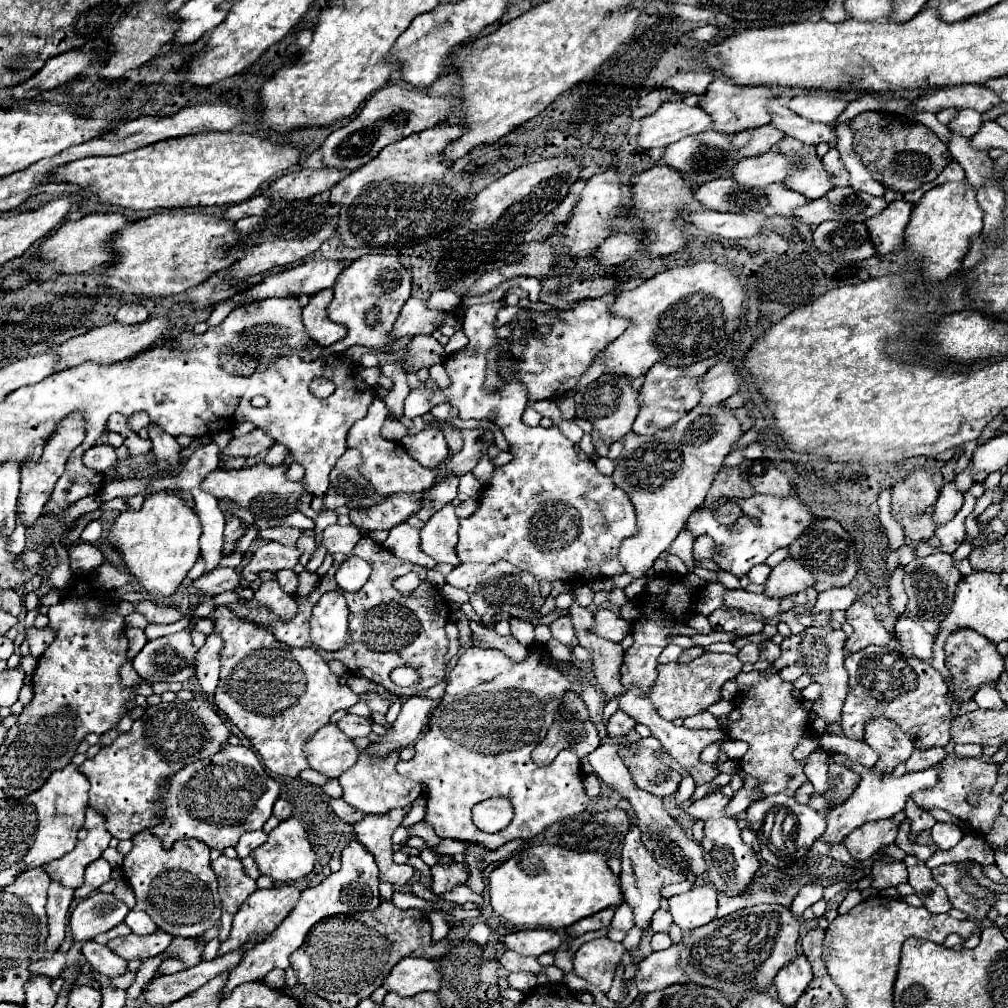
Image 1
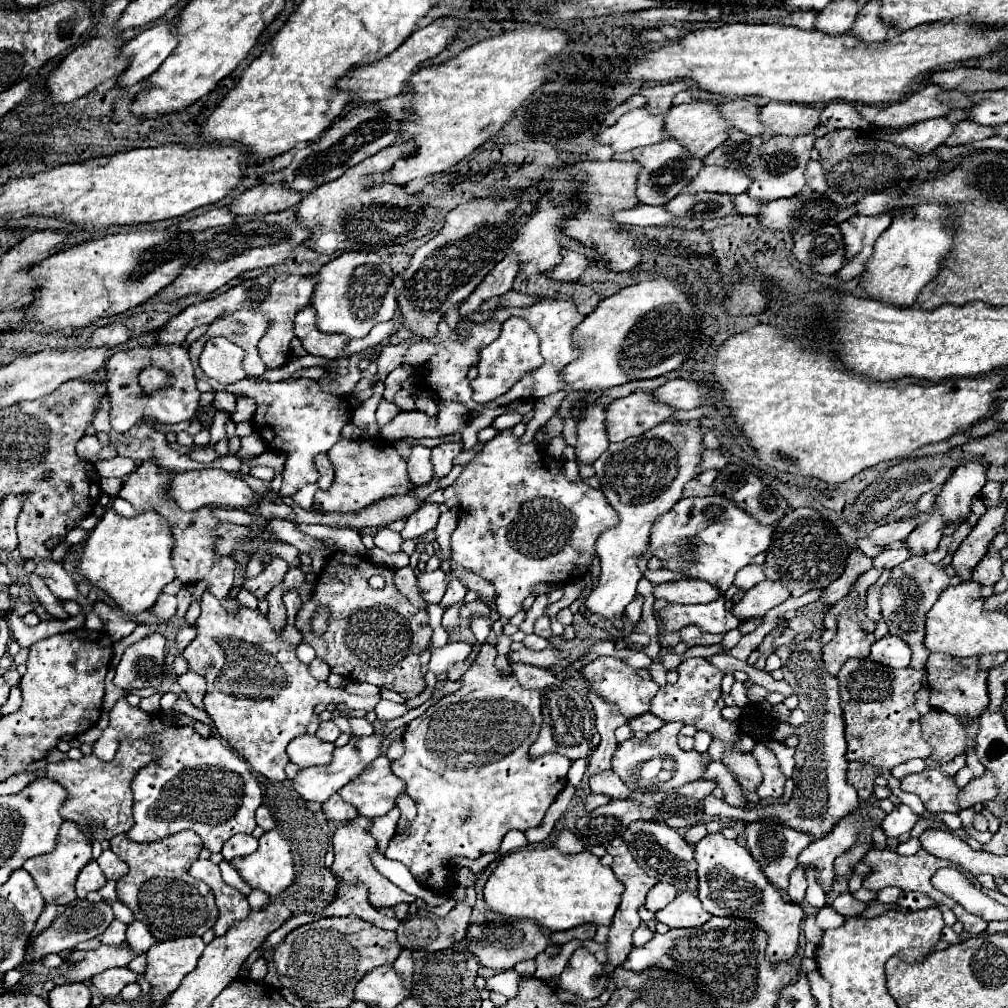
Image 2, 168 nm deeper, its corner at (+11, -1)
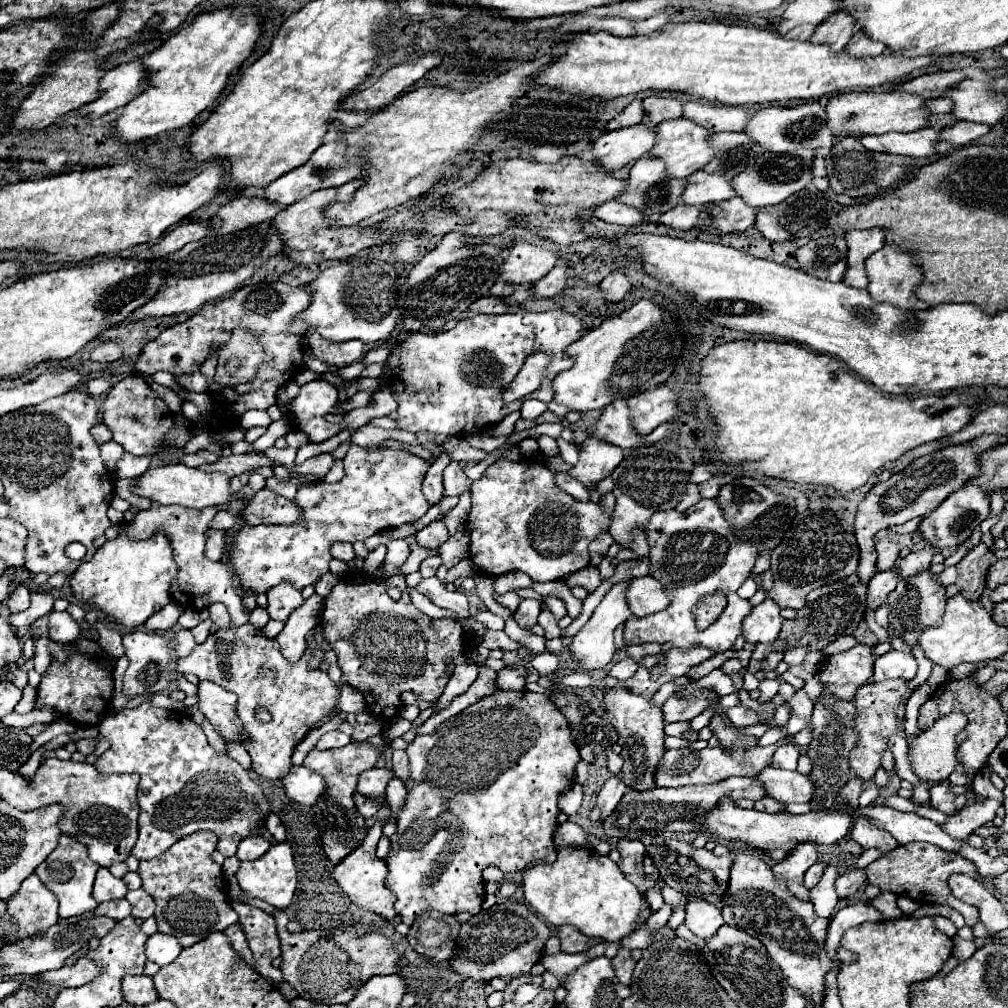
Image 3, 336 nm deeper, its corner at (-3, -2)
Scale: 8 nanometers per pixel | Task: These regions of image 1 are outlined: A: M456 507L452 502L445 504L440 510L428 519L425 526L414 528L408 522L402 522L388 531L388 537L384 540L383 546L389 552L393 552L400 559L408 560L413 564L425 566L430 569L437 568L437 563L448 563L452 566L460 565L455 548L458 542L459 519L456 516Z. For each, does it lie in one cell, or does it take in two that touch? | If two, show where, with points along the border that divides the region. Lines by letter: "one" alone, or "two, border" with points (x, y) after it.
A: two, border (420, 530), (420, 548), (437, 562)

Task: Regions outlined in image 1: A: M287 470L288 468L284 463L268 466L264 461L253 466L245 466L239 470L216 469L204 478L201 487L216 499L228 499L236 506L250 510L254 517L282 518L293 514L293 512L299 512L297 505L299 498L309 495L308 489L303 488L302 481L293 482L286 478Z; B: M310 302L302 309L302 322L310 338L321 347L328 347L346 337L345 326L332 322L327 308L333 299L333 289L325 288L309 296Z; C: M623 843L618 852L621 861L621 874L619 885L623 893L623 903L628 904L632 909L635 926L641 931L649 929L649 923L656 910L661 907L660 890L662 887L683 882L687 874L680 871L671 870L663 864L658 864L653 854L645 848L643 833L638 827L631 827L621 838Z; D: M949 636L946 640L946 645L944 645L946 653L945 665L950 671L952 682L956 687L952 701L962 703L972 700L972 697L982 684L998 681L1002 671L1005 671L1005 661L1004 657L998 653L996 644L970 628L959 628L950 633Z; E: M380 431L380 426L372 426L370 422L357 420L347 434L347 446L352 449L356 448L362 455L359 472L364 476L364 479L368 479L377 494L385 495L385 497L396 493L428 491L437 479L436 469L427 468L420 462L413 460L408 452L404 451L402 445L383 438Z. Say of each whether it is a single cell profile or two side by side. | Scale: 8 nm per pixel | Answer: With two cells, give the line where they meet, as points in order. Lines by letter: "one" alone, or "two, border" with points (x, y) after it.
A: one
B: one
C: one
D: one
E: one

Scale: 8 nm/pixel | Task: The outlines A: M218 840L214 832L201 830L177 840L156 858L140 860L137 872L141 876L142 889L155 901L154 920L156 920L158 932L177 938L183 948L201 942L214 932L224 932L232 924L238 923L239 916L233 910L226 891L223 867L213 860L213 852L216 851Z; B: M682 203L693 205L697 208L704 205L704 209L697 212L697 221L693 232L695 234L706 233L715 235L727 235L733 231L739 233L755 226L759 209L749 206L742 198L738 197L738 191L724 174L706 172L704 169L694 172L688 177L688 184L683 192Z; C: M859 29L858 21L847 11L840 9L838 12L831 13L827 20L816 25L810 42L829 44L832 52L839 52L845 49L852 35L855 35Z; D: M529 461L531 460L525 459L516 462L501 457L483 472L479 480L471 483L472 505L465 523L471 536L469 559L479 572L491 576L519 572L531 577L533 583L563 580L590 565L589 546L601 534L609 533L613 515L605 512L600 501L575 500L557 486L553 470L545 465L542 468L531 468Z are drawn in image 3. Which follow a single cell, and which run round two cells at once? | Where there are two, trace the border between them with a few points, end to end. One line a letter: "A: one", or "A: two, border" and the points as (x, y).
A: one
B: two, border (737, 197), (731, 197), (720, 202), (707, 202), (704, 205)
C: one
D: one

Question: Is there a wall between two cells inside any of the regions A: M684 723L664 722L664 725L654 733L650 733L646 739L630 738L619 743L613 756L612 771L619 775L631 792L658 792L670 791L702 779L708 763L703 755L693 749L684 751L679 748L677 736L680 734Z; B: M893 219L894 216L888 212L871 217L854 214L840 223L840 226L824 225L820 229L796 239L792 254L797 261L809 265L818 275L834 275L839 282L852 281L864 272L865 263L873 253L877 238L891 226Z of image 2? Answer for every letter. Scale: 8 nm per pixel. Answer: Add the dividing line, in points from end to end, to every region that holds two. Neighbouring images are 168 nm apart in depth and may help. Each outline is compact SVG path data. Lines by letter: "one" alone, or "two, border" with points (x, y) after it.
A: one
B: two, border (840, 226), (840, 234), (844, 243), (844, 261), (833, 274)

